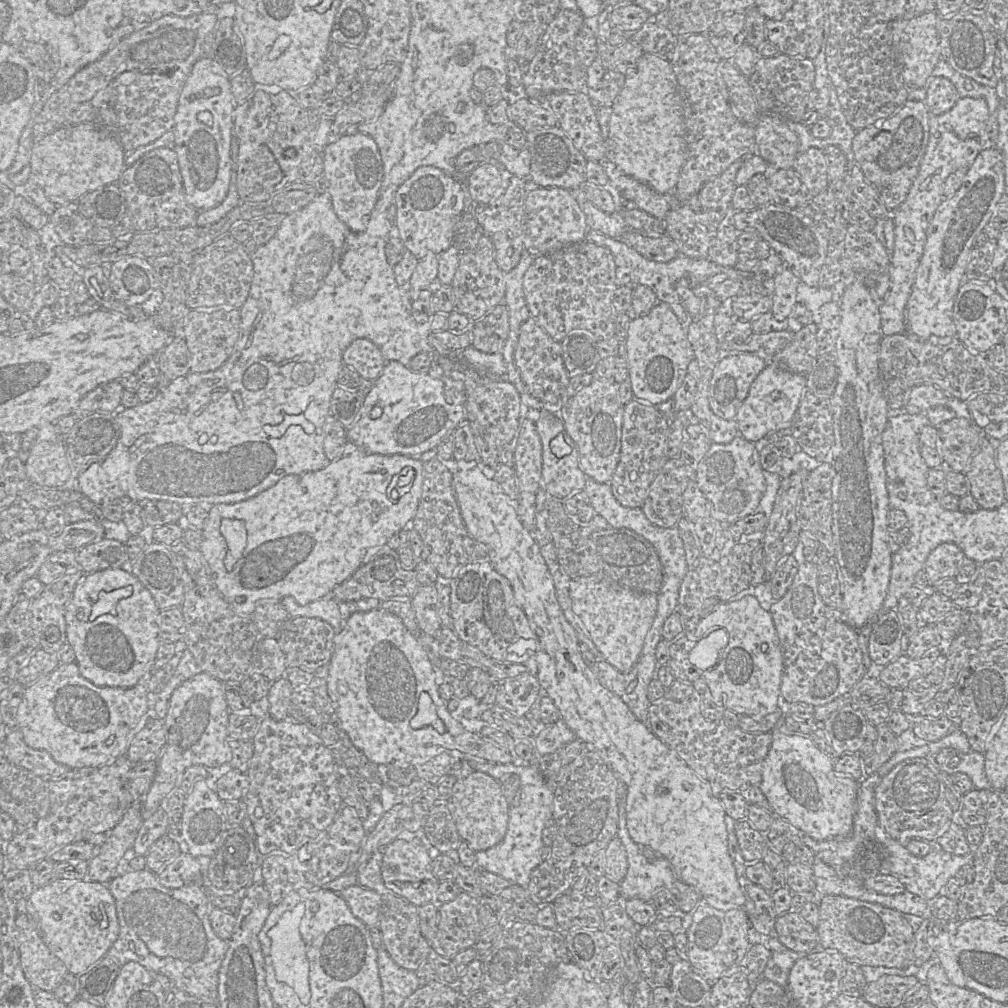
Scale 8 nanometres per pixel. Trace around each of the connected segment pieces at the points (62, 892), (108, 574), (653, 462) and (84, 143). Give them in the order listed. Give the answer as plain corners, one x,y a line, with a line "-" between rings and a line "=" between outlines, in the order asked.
53,880
35,888
23,902
24,910
33,920
43,942
66,966
68,972
81,975
106,956
107,951
119,935
119,922
114,897
107,885
90,880
=
105,569
85,574
64,607
67,643
72,647
82,677
96,686
130,688
148,673
160,641
160,610
150,592
127,569
=
633,398
624,405
619,461
610,479
616,500
624,507
642,508
650,485
668,456
669,420
654,406
=
92,124
62,127
33,142
30,180
57,206
78,202
85,194
105,185
118,183
125,170
126,152
108,132

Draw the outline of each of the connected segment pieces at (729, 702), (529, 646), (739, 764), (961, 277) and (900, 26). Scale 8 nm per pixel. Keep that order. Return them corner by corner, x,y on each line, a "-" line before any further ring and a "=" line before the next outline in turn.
752,595
724,602
701,619
692,633
692,639
699,642
716,629
727,632
728,643
717,662
703,671
702,678
709,687
710,697
716,705
752,719
761,719
776,711
781,693
784,658
770,611
763,609
=
490,561
468,563
450,579
450,613
453,630
460,639
483,654
501,662
524,663
538,651
538,640
523,610
517,604
507,579
499,574
=
695,690
683,701
664,697
650,703
648,723
658,739
677,752
694,772
710,784
715,796
724,791
746,793
760,785
763,764
773,739
771,732
748,733
729,727
723,719
705,719
701,714
701,696
=
992,147
989,149
982,150
976,157
974,163
968,168
967,173
964,177
963,183
959,190
950,198
945,198
939,207
937,208
933,219
927,229
927,238
924,246
923,255
921,257
919,266
916,271
915,281
912,286
912,291
906,306
906,332
920,338
923,340
951,340
956,338
956,326
953,319
953,306
956,294
965,281
965,270
966,265
970,256
970,253
973,249
973,242
975,238
983,231
984,227
991,221
992,215
996,209
996,206
1005,198
1005,171
1004,171
1004,162
1001,152
996,148
=
930,11
911,19
893,22
893,44
899,54
902,77
908,90
925,87
940,60
939,18
937,11

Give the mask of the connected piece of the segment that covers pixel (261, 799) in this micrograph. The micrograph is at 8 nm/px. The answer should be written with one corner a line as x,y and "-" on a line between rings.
270,716
262,719
252,744
253,755
246,772
249,787
243,802
257,837
256,850
260,857
272,853
291,854
306,843
319,838
332,824
343,805
335,759
317,734
310,731
304,723
294,722
290,717
281,721

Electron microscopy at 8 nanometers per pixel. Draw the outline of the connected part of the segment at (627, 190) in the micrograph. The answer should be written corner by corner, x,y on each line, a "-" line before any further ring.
606,156
598,162
605,170
609,183
626,201
625,208
639,208
649,215
663,219
671,209
679,205
672,194
660,194
620,170

